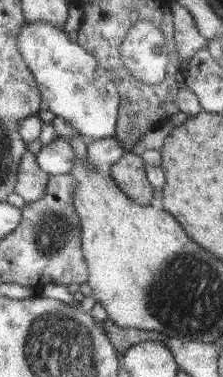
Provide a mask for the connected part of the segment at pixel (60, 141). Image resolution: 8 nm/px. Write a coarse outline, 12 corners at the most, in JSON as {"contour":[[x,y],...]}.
{"contour":[[55,137],[35,154],[48,176],[70,173],[72,145]]}

